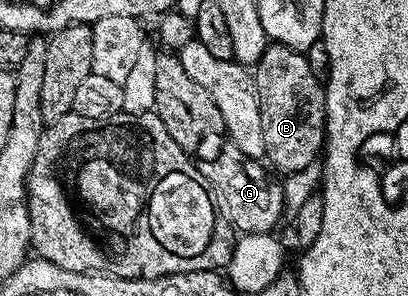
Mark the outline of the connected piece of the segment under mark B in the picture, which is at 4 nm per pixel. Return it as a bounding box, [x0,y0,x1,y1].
[252,42,326,172]

